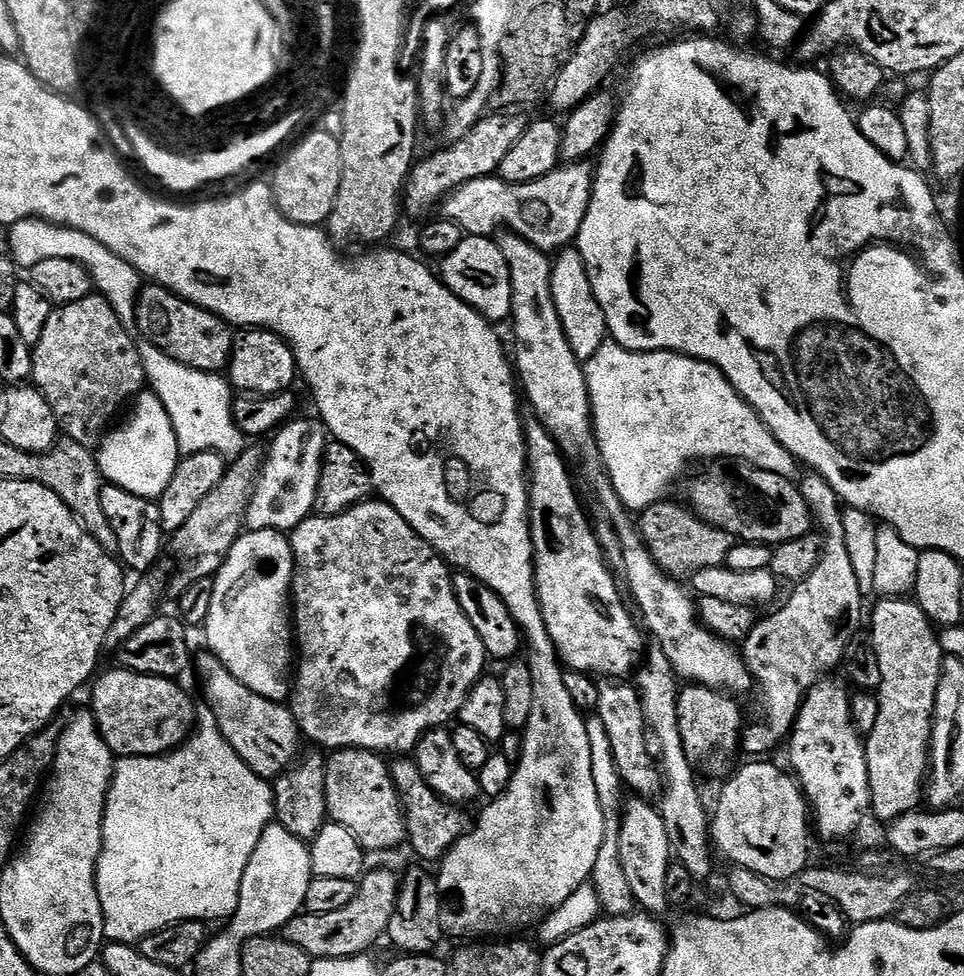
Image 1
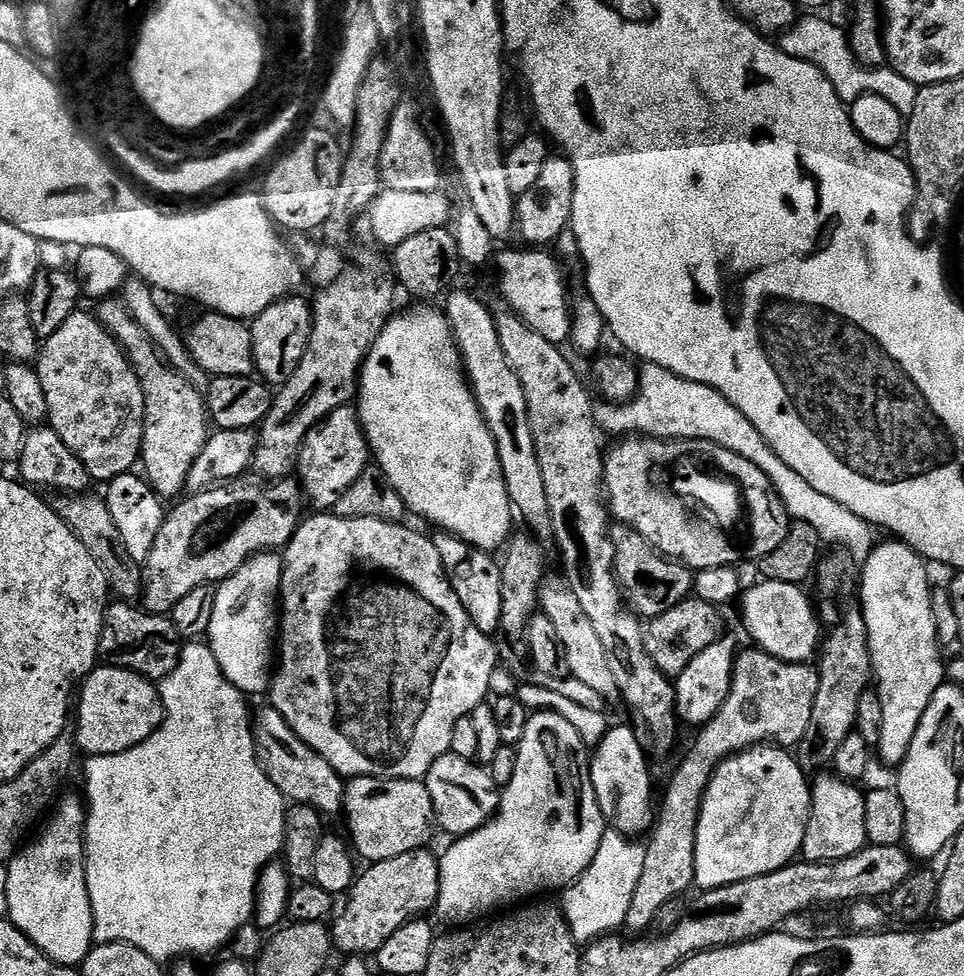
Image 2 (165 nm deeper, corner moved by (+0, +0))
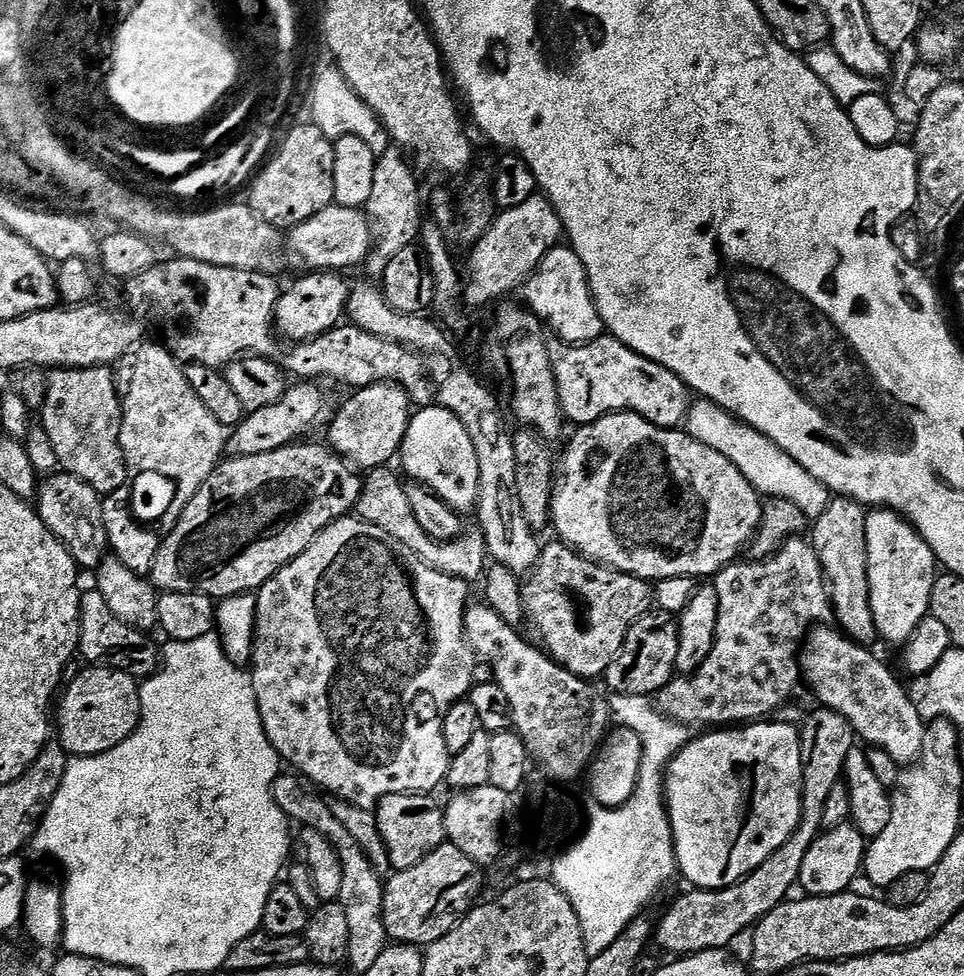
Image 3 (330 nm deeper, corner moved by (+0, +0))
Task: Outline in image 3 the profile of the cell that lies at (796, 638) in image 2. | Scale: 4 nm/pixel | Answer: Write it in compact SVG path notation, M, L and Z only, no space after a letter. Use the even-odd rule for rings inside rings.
M816 626L811 629L805 635L802 641L802 651L799 653L798 659L800 661L800 670L802 673L803 683L808 684L808 688L813 692L814 695L817 696L819 703L823 705L823 707L829 708L830 710L834 710L838 714L842 714L842 718L846 718L846 722L850 722L850 726L852 727L853 732L856 733L857 737L861 741L865 740L865 745L868 748L877 748L878 750L884 750L886 754L890 756L894 760L896 764L899 766L907 766L909 764L913 764L916 760L919 759L920 750L922 748L922 742L924 741L924 730L926 727L926 721L923 717L920 716L918 710L914 706L914 702L911 701L909 696L909 689L905 687L903 684L900 685L898 681L896 681L896 676L891 672L890 669L887 668L886 665L883 664L882 661L879 660L878 657L872 653L873 649L871 647L865 646L863 644L855 644L853 640L848 639L847 636L844 635L843 632L837 630L832 626Z

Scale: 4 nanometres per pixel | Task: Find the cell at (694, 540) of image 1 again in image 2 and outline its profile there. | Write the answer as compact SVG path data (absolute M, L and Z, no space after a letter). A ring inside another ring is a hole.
M617 523L611 529L610 539L614 549L614 571L616 580L624 593L631 611L641 618L661 616L666 610L678 606L678 602L689 599L694 592L694 572L685 564L660 555L652 545L632 528Z

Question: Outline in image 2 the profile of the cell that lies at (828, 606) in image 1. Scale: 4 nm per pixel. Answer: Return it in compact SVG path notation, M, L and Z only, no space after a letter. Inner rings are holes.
M751 650L752 652L741 651L736 658L736 669L732 672L732 693L726 698L726 702L722 706L722 710L718 710L718 714L713 718L710 723L703 725L699 729L700 732L696 736L696 741L692 744L692 749L685 754L680 760L680 765L676 768L676 773L672 776L672 781L668 784L668 789L664 792L664 801L659 801L658 815L655 817L654 823L650 828L650 835L646 840L646 863L642 866L642 878L638 878L638 887L634 890L634 898L630 901L630 910L626 914L626 922L624 928L627 931L632 931L632 934L644 934L647 928L651 929L655 925L658 918L658 910L662 910L665 902L670 902L685 895L684 891L687 890L691 884L697 883L696 879L696 863L694 862L694 854L696 853L696 831L698 830L698 818L700 817L700 807L704 801L704 792L708 788L708 784L712 781L712 776L716 773L716 768L722 761L728 759L730 756L737 755L744 751L746 748L754 748L757 746L775 746L785 750L795 749L801 742L806 734L807 727L810 726L810 713L814 710L814 698L818 694L818 682L820 681L820 673L811 663L806 664L791 664L785 660L774 658L770 654L761 652L759 650Z

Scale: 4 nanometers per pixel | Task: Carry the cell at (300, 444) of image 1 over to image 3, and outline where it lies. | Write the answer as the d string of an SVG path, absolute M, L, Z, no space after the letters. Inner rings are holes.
M380 381L353 391L352 395L341 407L335 409L334 415L327 425L327 443L333 452L343 456L357 469L371 470L391 465L397 459L400 442L412 412L412 403L404 388L393 381Z

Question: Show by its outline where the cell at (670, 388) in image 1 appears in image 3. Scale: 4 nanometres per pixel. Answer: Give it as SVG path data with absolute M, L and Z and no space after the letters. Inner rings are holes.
M696 398L689 403L688 414L684 417L683 427L689 436L693 436L702 446L710 446L710 450L718 450L722 458L730 458L738 470L754 486L754 490L759 492L761 497L777 496L786 498L802 510L810 518L815 518L826 510L830 493L818 478L814 478L786 450L782 450L775 444L769 436L763 436L758 430L754 430L743 420L737 420L735 416L729 414L724 408L719 408L713 400Z

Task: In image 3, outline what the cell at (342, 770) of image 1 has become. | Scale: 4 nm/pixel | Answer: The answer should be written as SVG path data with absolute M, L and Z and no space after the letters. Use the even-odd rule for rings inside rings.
M419 792L406 794L390 794L382 798L374 809L378 822L378 830L382 834L382 842L386 842L388 863L395 871L410 870L410 866L418 866L426 854L430 854L437 846L445 843L444 808L432 801L433 797Z

